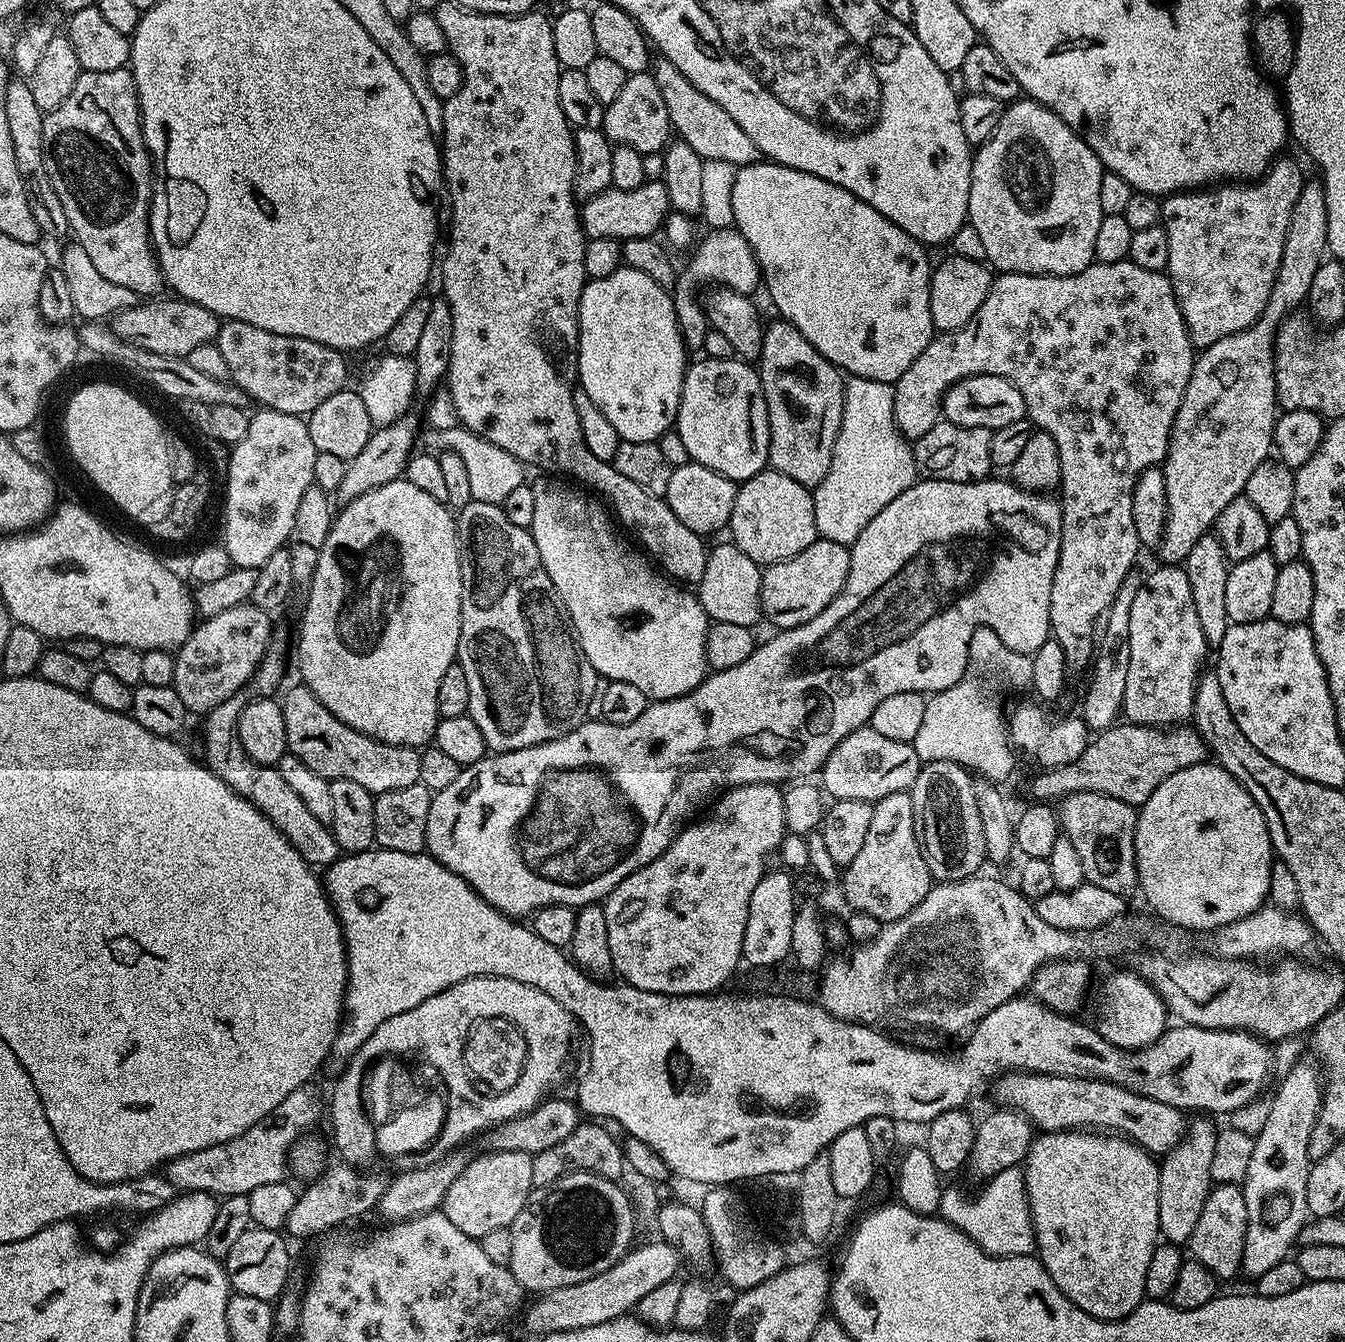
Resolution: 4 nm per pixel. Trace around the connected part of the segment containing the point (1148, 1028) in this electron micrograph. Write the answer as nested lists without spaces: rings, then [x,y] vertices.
[[[1135,971],[1116,972],[1100,992],[1098,1031],[1118,1048],[1131,1050],[1153,1044],[1166,1027],[1166,1009],[1160,995]]]

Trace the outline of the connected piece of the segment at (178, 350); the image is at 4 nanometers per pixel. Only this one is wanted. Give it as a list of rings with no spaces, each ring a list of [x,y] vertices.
[[[152,298],[147,302],[138,302],[133,308],[116,313],[110,320],[113,334],[121,336],[127,344],[132,344],[136,348],[150,350],[150,354],[181,358],[186,358],[195,347],[215,341],[222,323],[221,317],[188,300],[160,299]]]

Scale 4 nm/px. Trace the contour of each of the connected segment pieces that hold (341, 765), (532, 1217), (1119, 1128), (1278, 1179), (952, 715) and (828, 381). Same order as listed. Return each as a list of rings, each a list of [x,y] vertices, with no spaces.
[[[297,686],[286,692],[283,693],[280,709],[286,722],[288,752],[310,766],[314,774],[329,782],[358,782],[375,797],[420,783],[422,762],[417,749],[378,742],[346,726],[346,722],[334,718],[334,714],[330,714],[330,710],[326,710],[326,706],[322,706],[322,702],[318,702],[316,695],[306,687]]]
[[[571,1172],[569,1176],[558,1178],[550,1186],[540,1186],[529,1196],[526,1206],[514,1218],[512,1237],[514,1247],[507,1267],[512,1269],[514,1278],[521,1289],[547,1294],[562,1286],[574,1286],[586,1282],[606,1270],[625,1256],[633,1247],[632,1235],[636,1232],[634,1205],[624,1193],[620,1184],[593,1172]]]
[[[1010,1072],[1001,1075],[999,1079],[991,1085],[990,1093],[997,1100],[999,1107],[1004,1110],[1020,1112],[1028,1120],[1032,1121],[1037,1129],[1044,1132],[1066,1132],[1069,1130],[1103,1130],[1108,1134],[1119,1134],[1124,1138],[1131,1138],[1139,1148],[1144,1148],[1145,1151],[1153,1154],[1163,1154],[1170,1149],[1175,1148],[1186,1135],[1186,1120],[1184,1124],[1185,1113],[1181,1109],[1174,1106],[1166,1106],[1166,1102],[1154,1102],[1154,1098],[1146,1098],[1142,1094],[1134,1094],[1130,1090],[1126,1090],[1117,1084],[1111,1084],[1109,1080],[1075,1080],[1074,1078],[1066,1078],[1065,1076],[1043,1076],[1041,1072]]]
[[[1315,1063],[1312,1064],[1296,1064],[1285,1074],[1284,1081],[1277,1086],[1276,1093],[1272,1096],[1268,1117],[1252,1141],[1250,1164],[1246,1166],[1246,1178],[1242,1185],[1246,1198],[1246,1240],[1240,1270],[1245,1277],[1248,1275],[1249,1278],[1255,1278],[1266,1274],[1266,1270],[1278,1266],[1278,1262],[1289,1259],[1293,1251],[1292,1243],[1295,1245],[1299,1241],[1302,1226],[1310,1219],[1306,1206],[1306,1182],[1312,1131],[1320,1113],[1320,1100],[1324,1096],[1321,1069]]]
[[[983,626],[974,630],[968,647],[968,673],[954,686],[950,686],[941,692],[931,693],[926,699],[926,714],[922,718],[922,726],[918,734],[914,734],[911,746],[918,754],[922,762],[942,762],[949,760],[955,764],[961,764],[964,768],[977,777],[991,780],[993,784],[1003,785],[1003,780],[1012,776],[1016,768],[1017,753],[1012,747],[1012,741],[1008,735],[1008,721],[1006,708],[1000,705],[1000,692],[1007,688],[1027,689],[1032,682],[1032,658],[1024,656],[1020,652],[1010,650],[994,634],[994,630]]]
[[[773,319],[772,325],[764,328],[764,341],[758,361],[760,385],[766,398],[768,425],[770,426],[770,446],[768,447],[768,463],[776,471],[786,474],[786,478],[794,478],[808,489],[815,489],[817,484],[826,478],[830,470],[830,462],[834,458],[834,442],[838,438],[840,423],[844,417],[844,385],[845,377],[839,368],[830,363],[802,334],[798,334],[795,326],[787,320]]]

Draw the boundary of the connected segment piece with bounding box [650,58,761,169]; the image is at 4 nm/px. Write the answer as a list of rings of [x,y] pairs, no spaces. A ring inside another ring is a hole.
[[[657,59],[651,65],[650,71],[658,82],[658,90],[662,90],[663,100],[666,101],[666,114],[670,114],[672,132],[684,140],[686,146],[692,147],[694,154],[698,154],[704,161],[730,162],[736,169],[755,164],[761,159],[758,146],[754,146],[746,130],[742,130],[742,126],[738,126],[738,122],[734,122],[734,118],[730,118],[730,114],[726,114],[726,110],[722,110],[718,102],[706,98],[706,94],[702,94],[698,86],[690,83],[678,70],[678,66],[674,66],[674,62]]]

